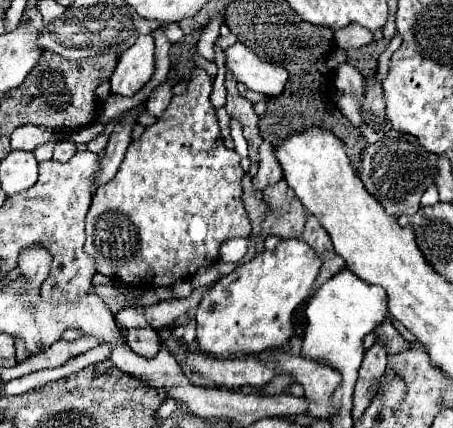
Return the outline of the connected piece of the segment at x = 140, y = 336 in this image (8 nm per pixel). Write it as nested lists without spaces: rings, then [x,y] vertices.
[[[131,328],[131,330],[127,330],[125,338],[127,338],[127,344],[131,346],[131,350],[141,354],[143,358],[155,358],[157,350],[161,348],[161,340],[157,338],[157,332],[153,328],[143,328],[143,330]]]

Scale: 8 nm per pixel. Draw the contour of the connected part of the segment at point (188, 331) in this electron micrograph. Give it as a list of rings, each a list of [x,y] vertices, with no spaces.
[[[191,320],[189,324],[185,326],[177,326],[177,328],[171,328],[171,334],[181,340],[183,344],[191,344],[195,340],[195,322]]]

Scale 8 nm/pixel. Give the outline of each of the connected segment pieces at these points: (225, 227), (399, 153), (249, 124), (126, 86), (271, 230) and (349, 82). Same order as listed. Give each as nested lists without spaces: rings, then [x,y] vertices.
[[[195,70],[185,94],[173,96],[163,116],[139,140],[133,140],[111,182],[101,186],[87,212],[85,252],[97,260],[97,270],[125,284],[169,286],[175,278],[191,278],[199,268],[211,266],[219,258],[221,242],[235,236],[249,236],[251,224],[241,202],[241,156],[225,148],[219,136],[215,108],[209,102],[213,78],[205,70]]]
[[[389,130],[385,138],[375,144],[369,144],[361,154],[361,172],[359,172],[367,192],[381,202],[387,214],[415,214],[419,210],[421,194],[433,184],[435,176],[435,154],[427,152],[417,138],[405,132]]]
[[[227,72],[225,76],[225,88],[227,88],[227,104],[225,104],[225,110],[229,116],[233,118],[239,118],[241,124],[243,124],[243,134],[249,142],[249,160],[251,162],[259,162],[259,154],[257,154],[257,148],[261,144],[261,136],[259,136],[259,128],[257,128],[257,114],[253,110],[253,104],[239,96],[237,92],[237,82],[235,78]]]
[[[151,34],[139,36],[137,42],[125,50],[111,74],[111,92],[119,96],[133,96],[155,74],[155,42]]]
[[[285,180],[267,186],[263,200],[269,206],[269,216],[261,222],[261,240],[271,234],[279,238],[299,238],[303,234],[307,212]]]
[[[341,64],[335,74],[335,88],[341,92],[335,98],[337,108],[347,120],[351,120],[355,128],[361,128],[361,102],[365,98],[365,78],[351,64]]]

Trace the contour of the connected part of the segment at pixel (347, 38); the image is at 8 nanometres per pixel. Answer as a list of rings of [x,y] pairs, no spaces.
[[[349,24],[347,28],[335,30],[335,42],[343,50],[359,48],[363,44],[369,44],[371,40],[373,40],[373,34],[369,30],[365,30],[363,26],[357,26],[357,24]]]

